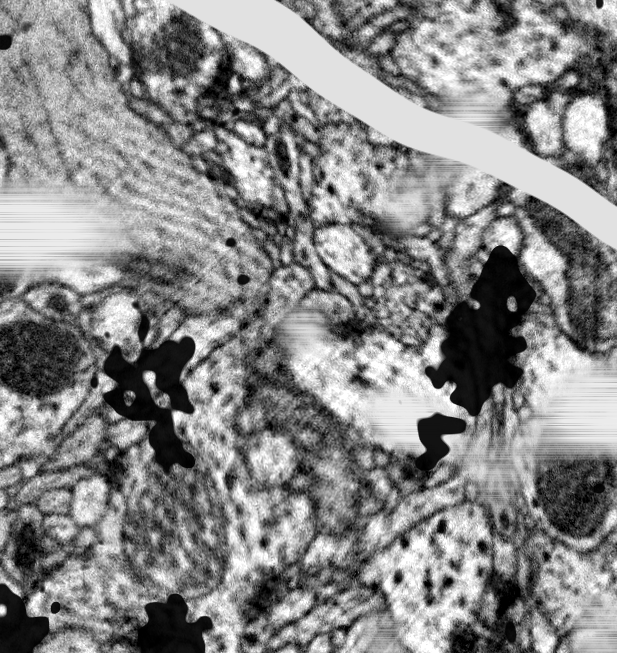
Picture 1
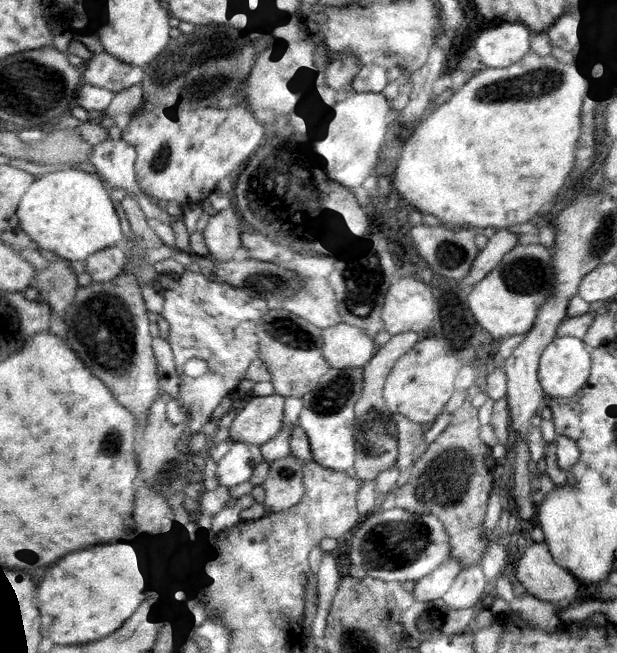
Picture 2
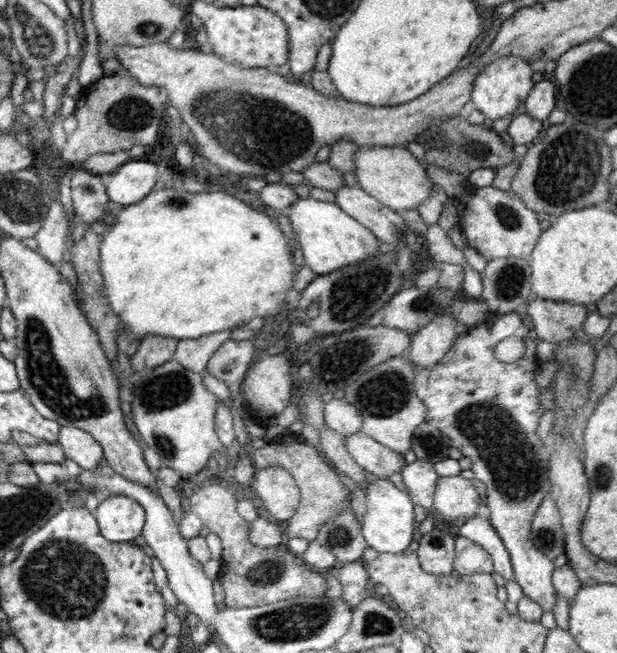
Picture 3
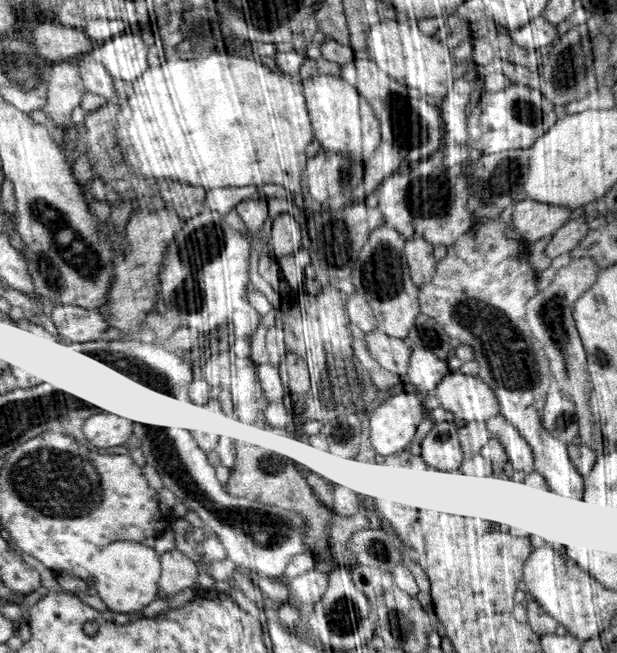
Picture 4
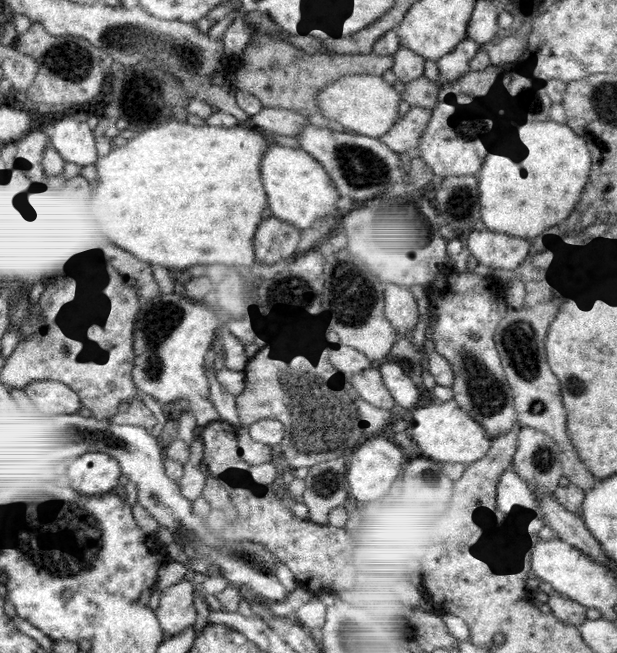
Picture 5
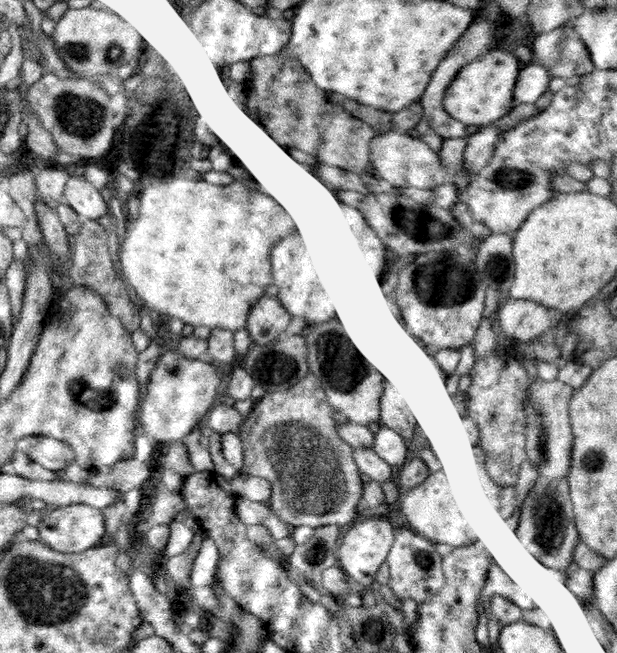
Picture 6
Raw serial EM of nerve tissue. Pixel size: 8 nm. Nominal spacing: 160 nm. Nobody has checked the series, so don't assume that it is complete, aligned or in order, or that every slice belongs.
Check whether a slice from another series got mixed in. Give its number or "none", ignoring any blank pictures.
1

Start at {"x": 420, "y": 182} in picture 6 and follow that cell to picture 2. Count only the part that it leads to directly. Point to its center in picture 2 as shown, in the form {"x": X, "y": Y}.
{"x": 281, "y": 74}

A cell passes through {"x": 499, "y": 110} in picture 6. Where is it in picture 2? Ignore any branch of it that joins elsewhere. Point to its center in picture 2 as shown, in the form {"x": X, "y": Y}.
{"x": 132, "y": 26}

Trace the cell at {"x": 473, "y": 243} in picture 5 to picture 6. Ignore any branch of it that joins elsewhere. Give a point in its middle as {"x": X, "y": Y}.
{"x": 520, "y": 320}

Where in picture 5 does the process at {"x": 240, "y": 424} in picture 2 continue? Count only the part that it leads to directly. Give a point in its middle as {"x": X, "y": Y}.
{"x": 443, "y": 432}

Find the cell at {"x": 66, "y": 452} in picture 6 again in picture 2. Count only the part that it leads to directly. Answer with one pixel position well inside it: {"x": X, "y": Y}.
{"x": 602, "y": 283}

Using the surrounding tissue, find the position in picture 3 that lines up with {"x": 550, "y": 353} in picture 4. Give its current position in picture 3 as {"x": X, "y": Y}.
{"x": 556, "y": 473}

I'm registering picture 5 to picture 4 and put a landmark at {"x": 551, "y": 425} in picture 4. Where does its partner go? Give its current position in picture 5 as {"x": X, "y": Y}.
{"x": 527, "y": 455}

